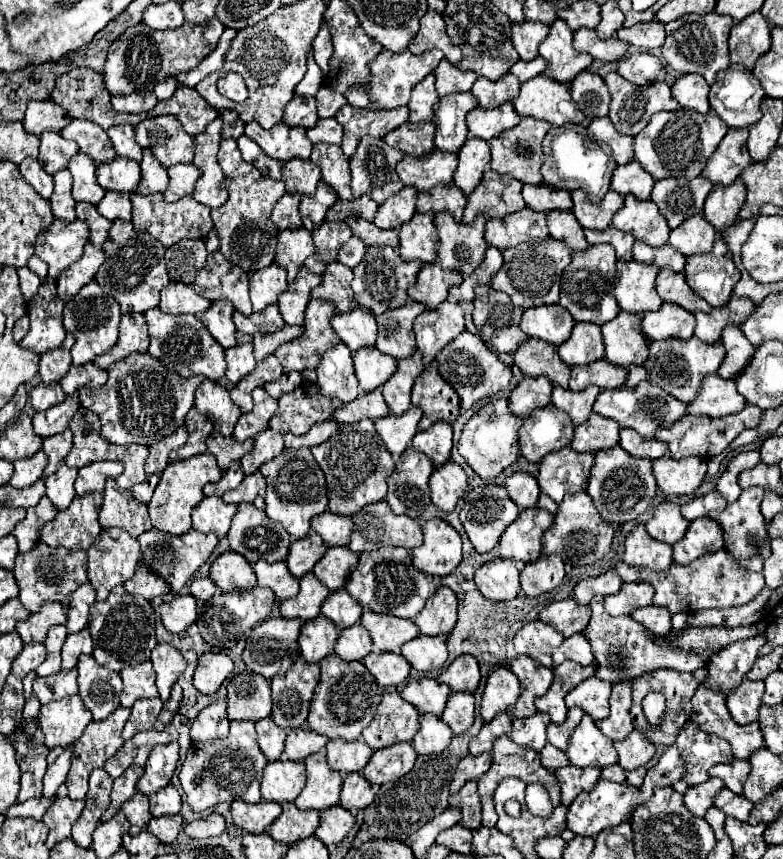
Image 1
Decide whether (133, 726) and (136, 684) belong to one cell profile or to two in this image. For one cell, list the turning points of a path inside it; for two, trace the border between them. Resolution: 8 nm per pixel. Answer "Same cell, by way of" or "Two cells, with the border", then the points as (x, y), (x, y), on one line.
Two cells, with the border (131, 709), (133, 707), (133, 704), (137, 700), (140, 700), (141, 698), (158, 697)

